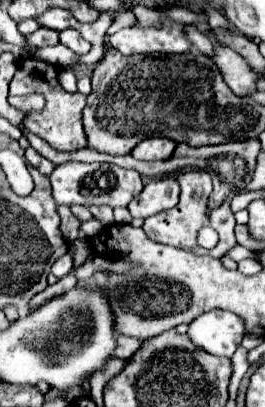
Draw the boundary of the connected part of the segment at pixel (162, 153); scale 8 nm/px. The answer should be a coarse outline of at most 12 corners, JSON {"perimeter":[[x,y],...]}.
{"perimeter":[[148,138],[132,150],[136,160],[166,160],[176,142]]}

